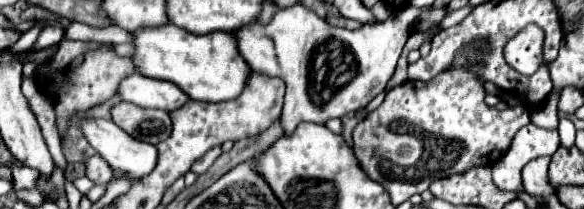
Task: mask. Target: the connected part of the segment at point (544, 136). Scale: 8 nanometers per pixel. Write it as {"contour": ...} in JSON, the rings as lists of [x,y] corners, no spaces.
{"contour":[[[535,124],[523,126],[515,138],[507,154],[493,164],[493,182],[499,190],[507,192],[525,192],[521,170],[523,166],[539,156],[551,156],[559,148],[557,130],[543,130]]]}

